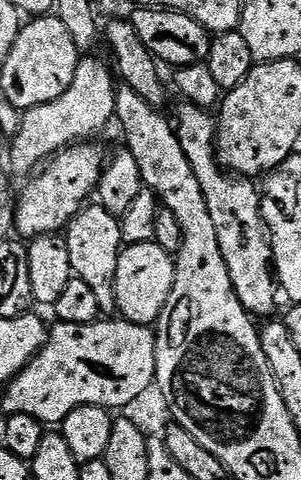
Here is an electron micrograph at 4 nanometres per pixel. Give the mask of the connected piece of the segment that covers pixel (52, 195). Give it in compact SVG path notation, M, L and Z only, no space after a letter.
M87 141L65 151L58 152L45 164L46 172L37 177L32 189L21 200L16 203L16 231L29 237L41 237L43 235L54 235L70 226L75 215L82 210L89 195L93 196L98 190L98 183L102 180L104 172L104 160L102 161L102 151L98 147L93 147L93 142Z

